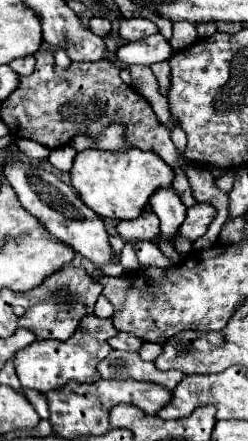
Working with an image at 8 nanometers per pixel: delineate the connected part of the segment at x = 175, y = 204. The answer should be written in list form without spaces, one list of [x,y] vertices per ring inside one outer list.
[[[161,188],[151,198],[151,210],[161,220],[161,236],[163,236],[163,240],[159,244],[159,250],[173,264],[179,264],[181,262],[181,254],[175,250],[171,238],[177,236],[179,224],[183,224],[183,220],[185,220],[187,206],[181,202],[181,198],[177,196],[175,188]]]

